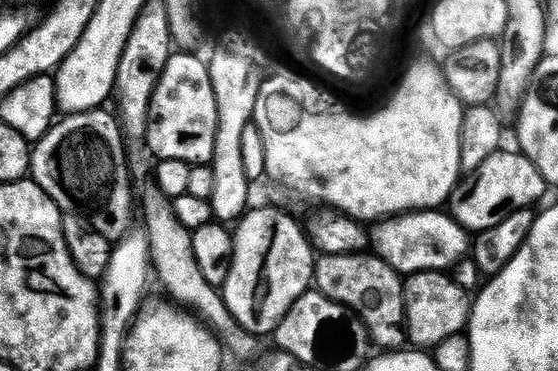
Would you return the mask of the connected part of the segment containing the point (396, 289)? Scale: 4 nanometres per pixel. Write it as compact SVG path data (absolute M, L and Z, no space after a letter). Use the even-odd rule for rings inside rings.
M375 253L321 254L316 261L315 290L325 295L328 299L341 303L353 315L358 315L368 329L371 342L375 346L377 343L380 349L388 353L401 350L406 343L406 331L404 328L404 284L405 280L402 278L400 272L395 271L386 260L380 258Z

